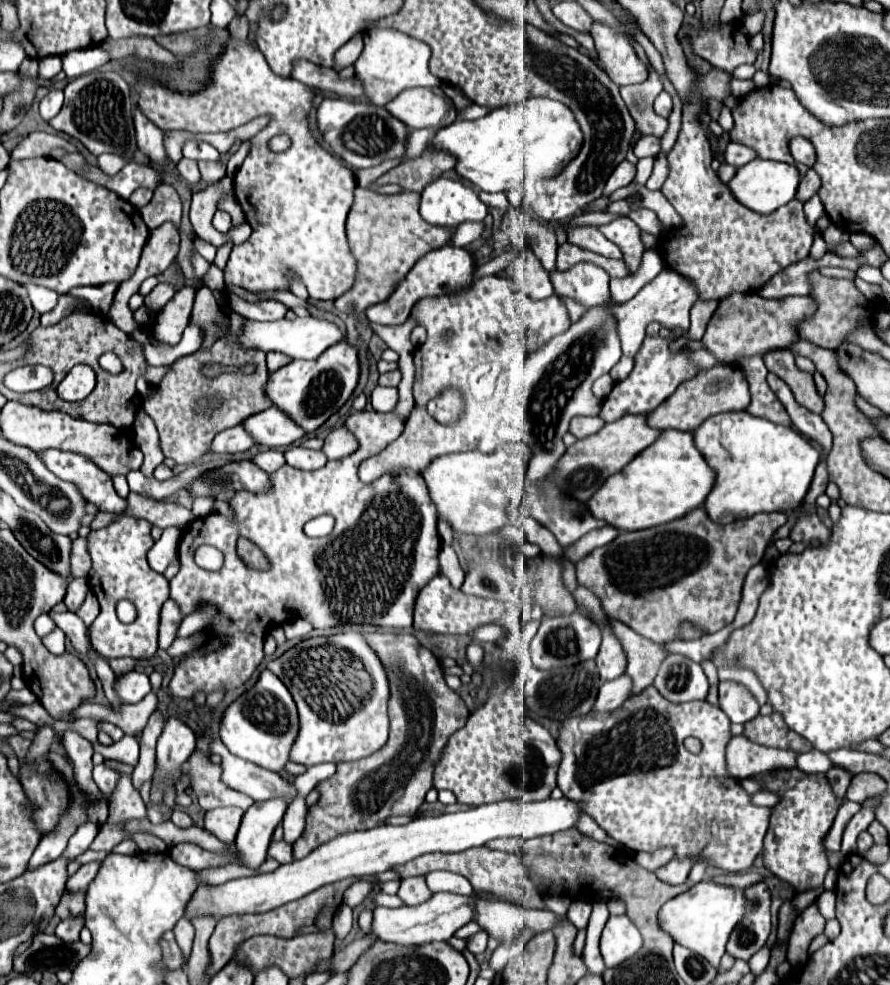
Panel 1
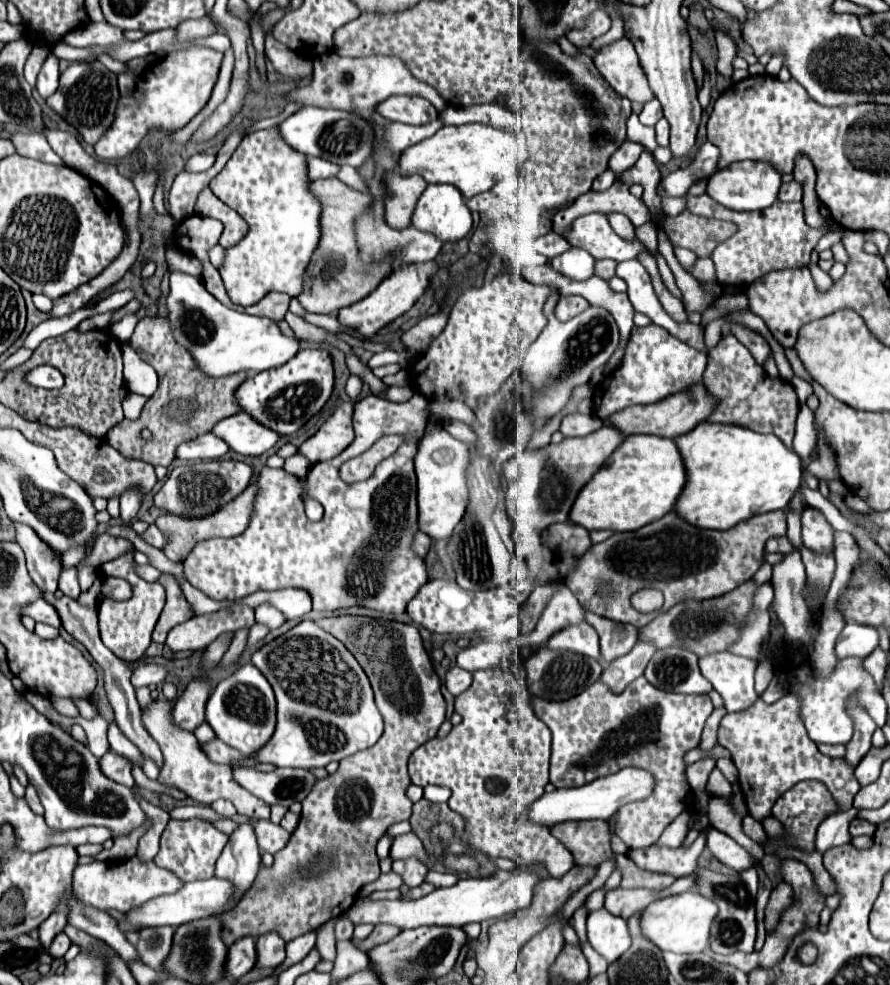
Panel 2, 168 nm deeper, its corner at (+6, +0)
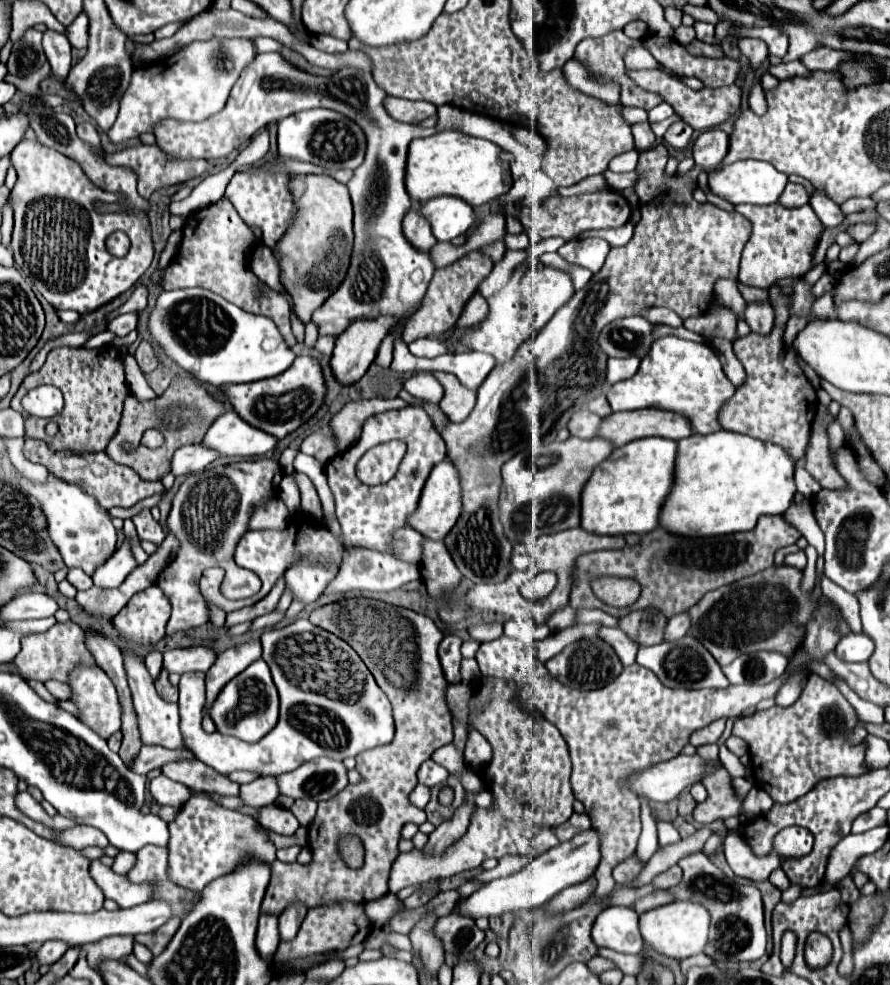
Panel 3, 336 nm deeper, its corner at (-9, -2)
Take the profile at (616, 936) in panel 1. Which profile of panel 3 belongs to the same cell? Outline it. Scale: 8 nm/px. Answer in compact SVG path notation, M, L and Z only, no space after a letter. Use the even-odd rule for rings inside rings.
M631 907L603 909L593 925L591 937L597 947L609 947L619 953L637 955L643 949L639 915Z

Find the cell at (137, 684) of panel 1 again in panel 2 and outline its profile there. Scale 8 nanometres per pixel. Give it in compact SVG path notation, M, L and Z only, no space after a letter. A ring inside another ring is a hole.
M140 663L134 673L132 673L132 685L142 687L142 685L152 685L152 683L162 683L166 677L166 667L156 665L156 663Z

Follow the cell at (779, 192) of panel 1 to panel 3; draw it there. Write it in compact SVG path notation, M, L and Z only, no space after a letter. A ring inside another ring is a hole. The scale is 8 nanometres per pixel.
M749 159L743 163L733 163L731 167L723 167L721 171L709 173L711 191L733 205L739 205L739 203L753 203L753 205L777 203L785 185L787 185L785 173L779 173L773 165L769 165L765 161L755 161L755 159Z

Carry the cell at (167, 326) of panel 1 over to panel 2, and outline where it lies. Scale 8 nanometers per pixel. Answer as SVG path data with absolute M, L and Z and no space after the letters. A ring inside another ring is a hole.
M146 317L136 325L130 343L136 349L140 349L144 361L148 361L156 369L160 383L156 393L146 401L136 421L124 418L120 425L114 425L106 435L108 445L114 445L114 449L120 451L124 457L140 459L154 467L156 465L168 467L174 461L176 447L182 441L196 439L198 435L208 433L220 419L238 413L240 407L234 401L234 391L246 379L244 373L236 373L220 379L208 379L196 369L196 363L192 361L190 353L172 339L174 337L168 329L166 317ZM143 429L152 431L154 439L150 443L146 443L141 437L140 433Z

